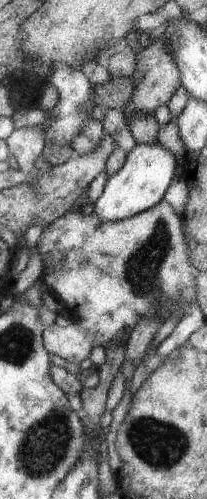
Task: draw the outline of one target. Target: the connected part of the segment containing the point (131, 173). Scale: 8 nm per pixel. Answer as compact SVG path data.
M159 141L150 144L137 143L127 153L124 166L116 174L108 177L100 198L92 206L92 214L99 222L116 222L152 208L163 199L170 184L174 183L176 167L176 157Z

